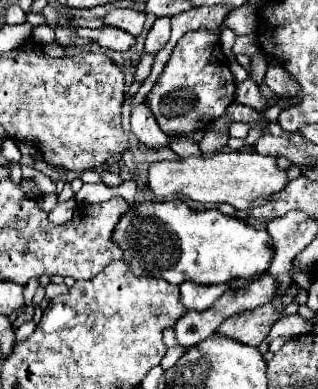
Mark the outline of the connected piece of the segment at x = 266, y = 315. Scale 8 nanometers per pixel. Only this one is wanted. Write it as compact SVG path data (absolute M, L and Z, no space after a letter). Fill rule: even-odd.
M297 285L289 287L289 291L279 299L281 301L279 309L271 301L253 311L243 311L243 313L237 313L237 315L225 319L221 323L221 327L217 329L217 333L229 335L241 343L259 347L259 343L263 343L263 339L267 337L271 327L285 315L285 309L289 307L289 303L295 301L295 295L299 289L301 287L297 287Z

